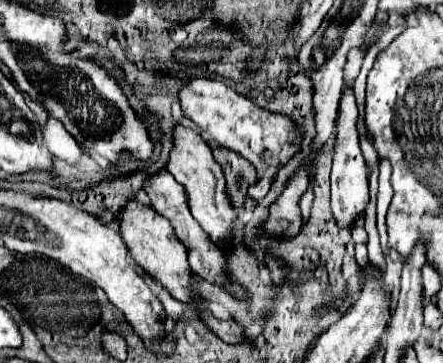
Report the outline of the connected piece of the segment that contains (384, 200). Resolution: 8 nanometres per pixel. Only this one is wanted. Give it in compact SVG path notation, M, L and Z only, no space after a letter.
M380 160L380 176L378 176L378 194L376 194L376 208L378 208L378 232L380 244L384 253L389 249L386 225L386 210L392 200L392 186L390 186L390 164L388 160Z

